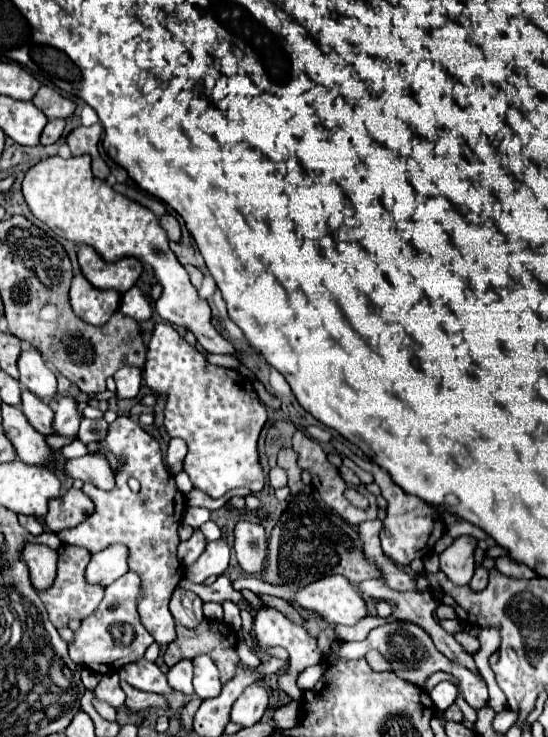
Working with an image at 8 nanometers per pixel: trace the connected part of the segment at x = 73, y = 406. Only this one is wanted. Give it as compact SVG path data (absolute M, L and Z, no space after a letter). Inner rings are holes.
M60 395L56 403L56 415L54 415L56 435L78 433L80 421L82 421L82 411L78 409L78 401L72 395Z

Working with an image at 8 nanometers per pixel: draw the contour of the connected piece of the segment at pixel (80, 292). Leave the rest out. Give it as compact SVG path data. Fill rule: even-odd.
M76 275L70 287L70 303L74 313L92 325L104 325L120 305L118 291L102 291L92 287L84 275Z

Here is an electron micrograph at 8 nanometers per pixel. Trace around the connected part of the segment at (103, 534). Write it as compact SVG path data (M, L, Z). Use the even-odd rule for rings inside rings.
M118 417L110 425L110 431L102 441L100 453L112 453L116 459L126 459L126 463L116 469L116 487L112 491L100 491L94 485L84 485L82 489L94 501L96 511L78 527L60 531L58 537L62 543L86 547L90 553L98 553L110 543L124 543L130 549L130 569L136 571L142 579L144 599L140 599L138 603L140 623L158 645L168 645L176 639L174 617L168 609L168 601L172 591L176 589L176 583L182 579L176 549L180 543L178 525L184 517L186 499L178 491L172 473L166 471L158 441L130 417ZM130 477L136 477L140 481L138 493L130 491Z

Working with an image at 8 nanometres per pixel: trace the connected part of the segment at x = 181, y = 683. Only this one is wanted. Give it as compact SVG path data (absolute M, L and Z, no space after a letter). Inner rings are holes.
M180 661L176 667L168 671L168 683L174 691L180 691L184 695L194 695L192 687L192 661Z

